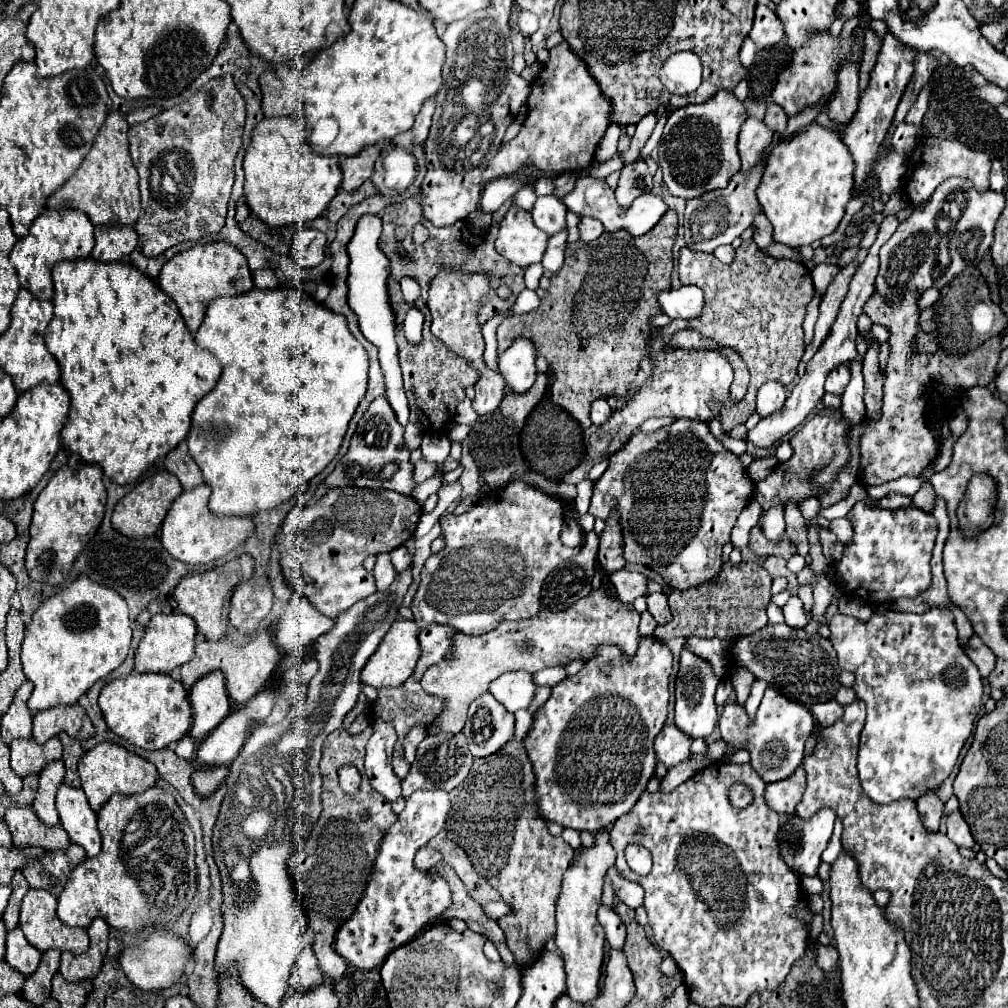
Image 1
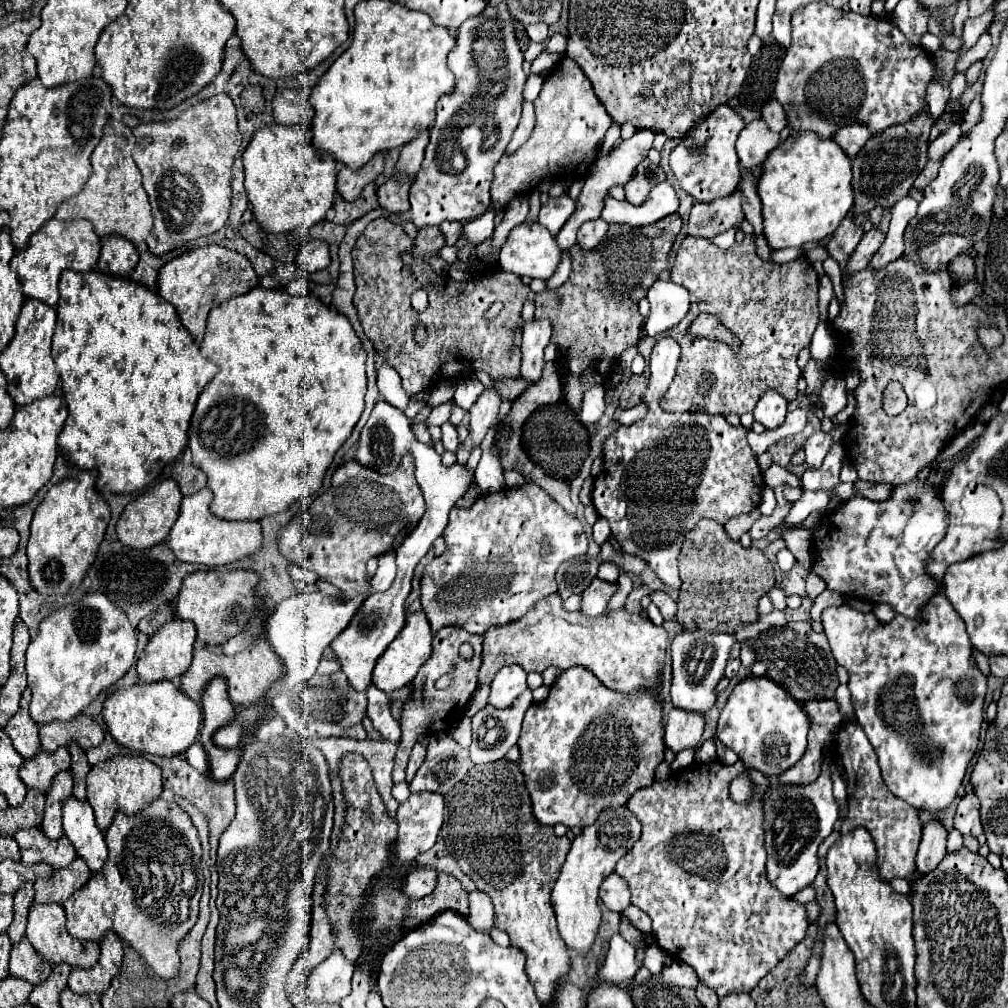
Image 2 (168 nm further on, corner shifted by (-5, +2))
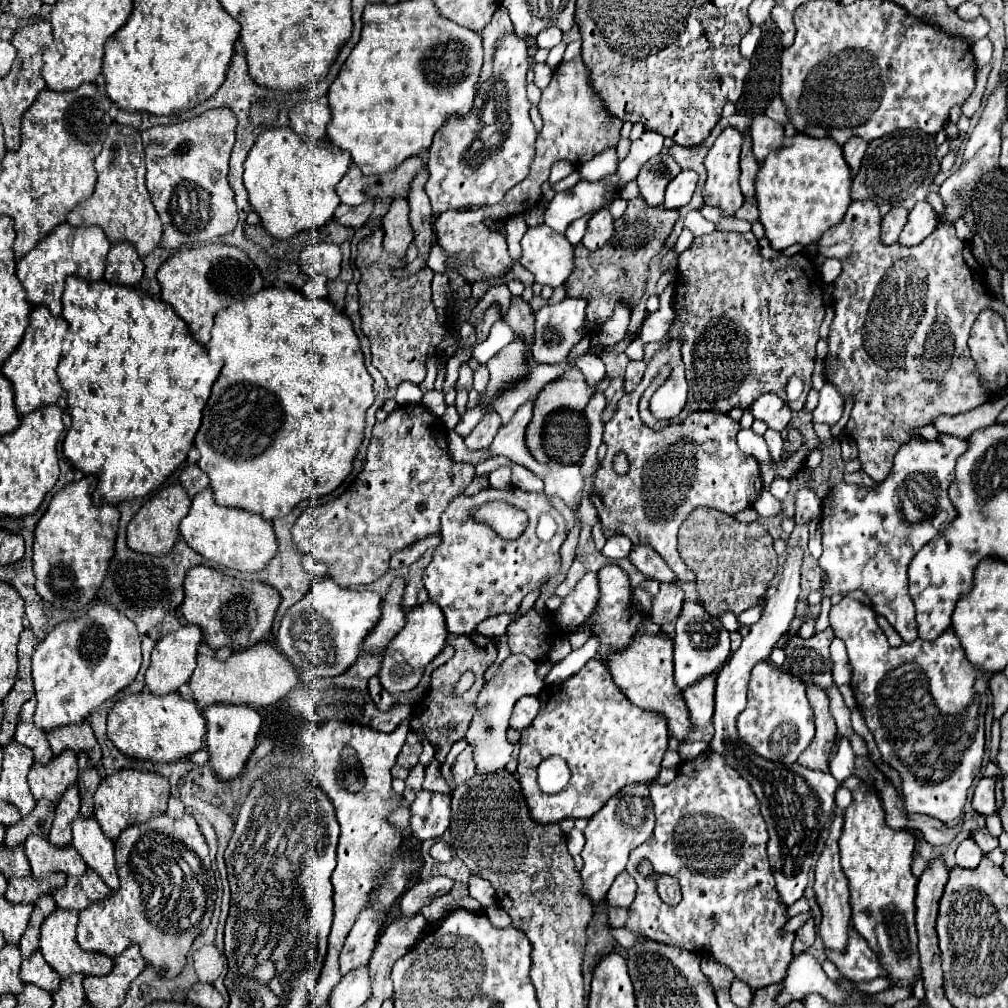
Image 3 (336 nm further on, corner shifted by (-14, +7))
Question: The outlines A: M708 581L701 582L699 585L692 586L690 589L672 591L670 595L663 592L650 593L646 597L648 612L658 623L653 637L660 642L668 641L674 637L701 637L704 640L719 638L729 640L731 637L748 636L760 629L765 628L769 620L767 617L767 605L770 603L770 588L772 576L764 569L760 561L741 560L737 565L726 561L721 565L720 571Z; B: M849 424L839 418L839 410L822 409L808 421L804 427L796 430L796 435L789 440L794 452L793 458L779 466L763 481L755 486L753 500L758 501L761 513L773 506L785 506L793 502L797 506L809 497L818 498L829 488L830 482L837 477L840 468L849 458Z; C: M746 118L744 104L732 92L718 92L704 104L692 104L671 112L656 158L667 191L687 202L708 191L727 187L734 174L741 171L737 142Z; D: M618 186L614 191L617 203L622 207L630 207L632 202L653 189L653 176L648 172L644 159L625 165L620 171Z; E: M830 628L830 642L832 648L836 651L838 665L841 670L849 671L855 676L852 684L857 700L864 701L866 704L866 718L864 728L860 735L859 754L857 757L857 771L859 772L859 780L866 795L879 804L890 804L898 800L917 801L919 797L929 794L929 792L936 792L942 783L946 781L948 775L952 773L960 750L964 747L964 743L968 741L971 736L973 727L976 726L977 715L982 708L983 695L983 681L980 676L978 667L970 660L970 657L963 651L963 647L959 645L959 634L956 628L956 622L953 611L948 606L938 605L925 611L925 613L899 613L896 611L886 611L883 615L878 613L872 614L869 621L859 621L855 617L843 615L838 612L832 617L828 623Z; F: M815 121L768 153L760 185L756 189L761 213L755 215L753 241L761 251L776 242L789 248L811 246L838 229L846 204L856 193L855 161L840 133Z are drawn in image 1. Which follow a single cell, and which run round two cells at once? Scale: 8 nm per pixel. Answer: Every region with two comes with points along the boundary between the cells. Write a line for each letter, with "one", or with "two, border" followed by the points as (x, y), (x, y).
A: two, border (667, 595), (670, 620), (658, 625)
B: one
C: one
D: one
E: one
F: two, border (761, 211), (772, 227), (771, 236), (773, 241)

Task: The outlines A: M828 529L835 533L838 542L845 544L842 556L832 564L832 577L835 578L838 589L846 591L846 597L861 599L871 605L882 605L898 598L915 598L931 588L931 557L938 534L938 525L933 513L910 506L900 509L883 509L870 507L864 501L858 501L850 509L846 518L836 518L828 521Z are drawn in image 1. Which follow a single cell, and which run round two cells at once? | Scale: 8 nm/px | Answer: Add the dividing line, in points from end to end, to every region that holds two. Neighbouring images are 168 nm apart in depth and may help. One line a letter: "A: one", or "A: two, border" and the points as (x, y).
A: two, border (846, 517), (852, 529), (852, 535), (847, 544)

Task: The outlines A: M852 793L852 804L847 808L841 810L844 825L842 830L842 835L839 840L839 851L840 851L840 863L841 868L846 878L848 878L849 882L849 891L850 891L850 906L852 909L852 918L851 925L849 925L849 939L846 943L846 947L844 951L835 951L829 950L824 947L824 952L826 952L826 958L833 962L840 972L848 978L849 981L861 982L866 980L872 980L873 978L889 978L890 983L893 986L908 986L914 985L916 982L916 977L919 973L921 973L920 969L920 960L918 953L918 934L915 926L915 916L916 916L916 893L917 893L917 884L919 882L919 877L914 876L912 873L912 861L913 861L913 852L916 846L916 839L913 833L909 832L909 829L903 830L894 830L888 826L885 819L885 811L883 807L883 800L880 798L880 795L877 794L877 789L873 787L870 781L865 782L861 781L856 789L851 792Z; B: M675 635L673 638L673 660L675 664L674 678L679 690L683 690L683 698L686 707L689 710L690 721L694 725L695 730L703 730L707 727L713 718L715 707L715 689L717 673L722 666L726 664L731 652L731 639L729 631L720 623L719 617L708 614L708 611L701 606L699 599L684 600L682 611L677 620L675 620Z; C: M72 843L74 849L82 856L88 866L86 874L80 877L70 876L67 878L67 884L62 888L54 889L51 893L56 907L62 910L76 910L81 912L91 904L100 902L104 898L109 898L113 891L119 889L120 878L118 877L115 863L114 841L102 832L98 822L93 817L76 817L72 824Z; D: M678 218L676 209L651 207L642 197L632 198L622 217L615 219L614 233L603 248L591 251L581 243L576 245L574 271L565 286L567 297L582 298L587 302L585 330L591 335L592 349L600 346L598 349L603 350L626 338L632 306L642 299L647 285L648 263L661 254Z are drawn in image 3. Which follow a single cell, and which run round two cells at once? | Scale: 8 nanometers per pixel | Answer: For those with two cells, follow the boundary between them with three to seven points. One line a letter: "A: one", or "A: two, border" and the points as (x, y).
A: two, border (851, 925), (877, 956), (881, 965), (888, 972), (889, 977)
B: two, border (716, 673), (714, 671), (705, 675), (698, 681), (688, 685), (683, 691)
C: two, border (88, 869), (90, 868), (112, 891)
D: two, border (631, 306), (621, 300), (619, 301), (613, 307), (610, 317), (591, 335)

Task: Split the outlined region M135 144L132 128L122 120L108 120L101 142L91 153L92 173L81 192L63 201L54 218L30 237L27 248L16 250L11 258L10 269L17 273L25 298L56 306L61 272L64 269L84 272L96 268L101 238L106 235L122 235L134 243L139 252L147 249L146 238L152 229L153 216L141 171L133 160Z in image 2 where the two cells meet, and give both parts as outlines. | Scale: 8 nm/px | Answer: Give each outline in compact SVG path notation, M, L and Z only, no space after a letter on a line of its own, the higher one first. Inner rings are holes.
M108 120L103 129L101 142L91 153L91 176L78 195L69 197L59 205L54 219L89 219L99 238L106 235L122 235L134 243L139 252L146 250L146 238L152 229L153 216L149 197L143 188L141 171L133 160L135 144L132 128L122 120Z
M51 218L30 237L26 249L16 250L11 258L10 269L17 273L25 298L56 306L61 272L64 269L84 272L96 268L101 247L101 238L89 219L62 221Z

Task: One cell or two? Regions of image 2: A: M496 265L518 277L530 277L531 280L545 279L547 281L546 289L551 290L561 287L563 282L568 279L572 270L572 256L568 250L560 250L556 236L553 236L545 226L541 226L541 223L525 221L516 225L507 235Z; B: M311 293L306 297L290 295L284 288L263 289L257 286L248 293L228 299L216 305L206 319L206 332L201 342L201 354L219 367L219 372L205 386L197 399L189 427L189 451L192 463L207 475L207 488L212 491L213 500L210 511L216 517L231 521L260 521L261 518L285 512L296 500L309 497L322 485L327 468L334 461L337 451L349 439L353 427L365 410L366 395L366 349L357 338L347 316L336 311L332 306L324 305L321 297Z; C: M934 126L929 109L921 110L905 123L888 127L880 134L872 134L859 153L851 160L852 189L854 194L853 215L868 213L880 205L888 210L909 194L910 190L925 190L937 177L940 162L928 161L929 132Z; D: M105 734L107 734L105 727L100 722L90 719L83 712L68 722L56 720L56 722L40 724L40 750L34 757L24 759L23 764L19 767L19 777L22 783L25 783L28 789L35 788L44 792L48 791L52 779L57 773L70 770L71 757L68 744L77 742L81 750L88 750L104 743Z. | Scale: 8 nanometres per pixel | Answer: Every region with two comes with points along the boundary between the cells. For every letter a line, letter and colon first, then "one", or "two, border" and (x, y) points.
A: two, border (561, 251), (559, 253), (560, 260), (548, 280)
B: one
C: two, border (928, 161), (912, 183), (912, 187)
D: two, border (67, 746), (61, 745), (51, 751), (40, 750)

